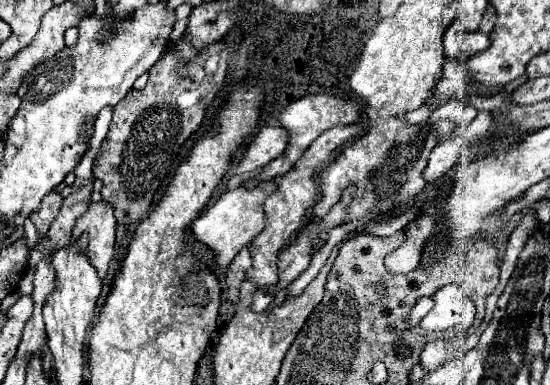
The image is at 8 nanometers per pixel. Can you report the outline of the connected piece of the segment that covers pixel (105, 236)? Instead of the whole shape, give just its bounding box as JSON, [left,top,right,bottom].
[72,202,116,278]

